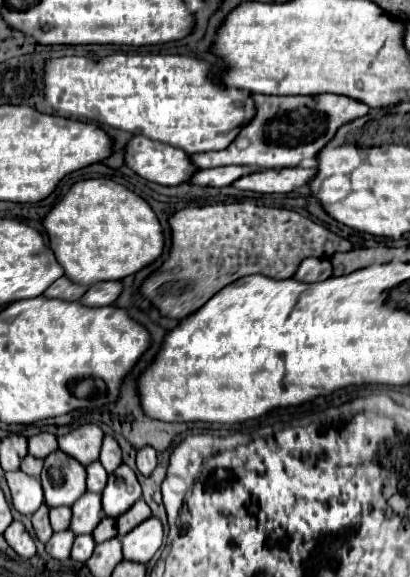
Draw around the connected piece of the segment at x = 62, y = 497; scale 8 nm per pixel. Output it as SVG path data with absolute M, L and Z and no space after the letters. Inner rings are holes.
M61 449L53 451L53 455L47 455L47 459L43 461L41 483L45 491L45 503L49 507L71 507L87 491L85 467Z

